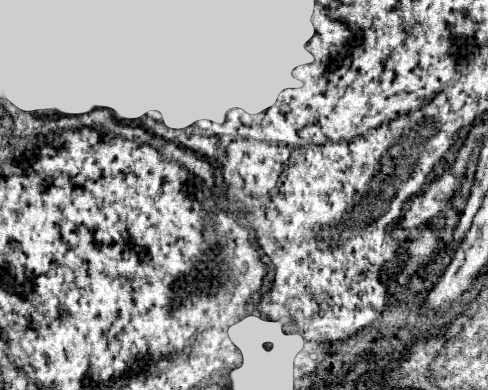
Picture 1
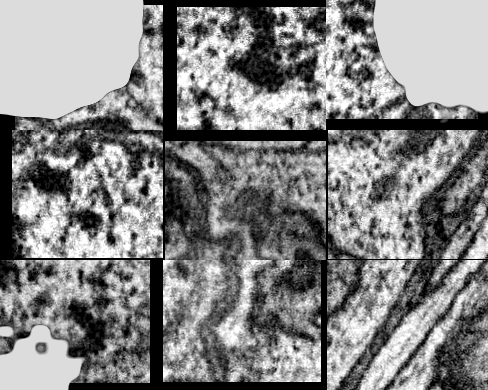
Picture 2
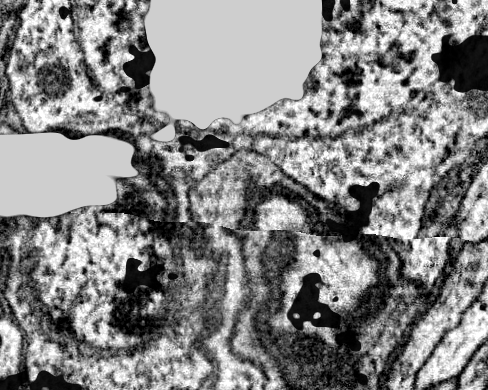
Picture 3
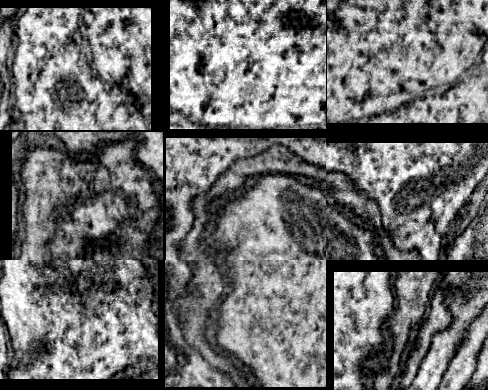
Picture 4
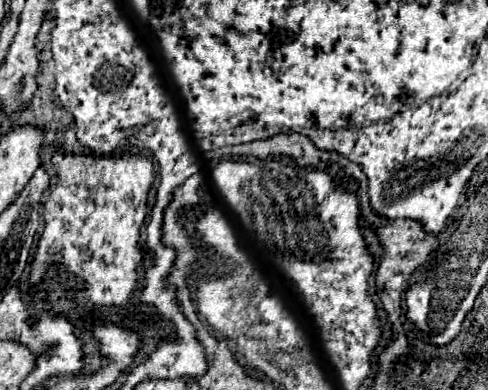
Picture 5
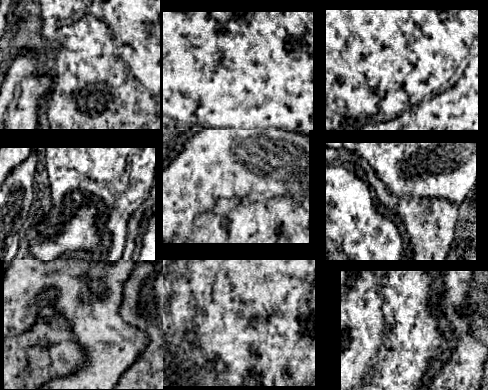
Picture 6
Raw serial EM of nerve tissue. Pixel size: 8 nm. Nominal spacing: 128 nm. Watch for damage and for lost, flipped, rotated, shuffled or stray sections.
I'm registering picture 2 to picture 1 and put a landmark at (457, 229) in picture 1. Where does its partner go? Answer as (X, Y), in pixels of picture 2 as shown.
(459, 228)

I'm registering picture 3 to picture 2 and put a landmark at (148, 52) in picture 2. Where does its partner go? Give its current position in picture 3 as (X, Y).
(117, 46)

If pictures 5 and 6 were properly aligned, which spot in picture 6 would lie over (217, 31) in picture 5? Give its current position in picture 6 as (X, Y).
(230, 28)

